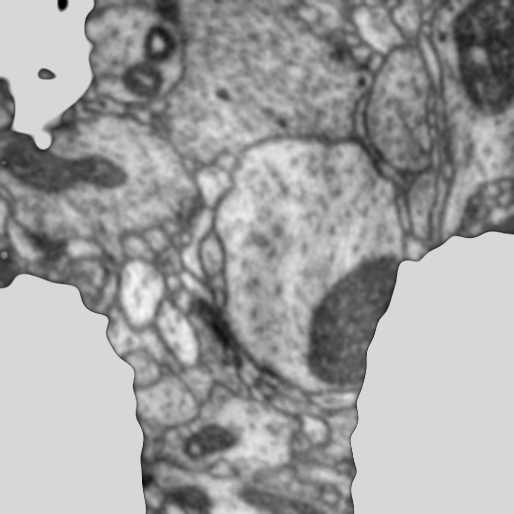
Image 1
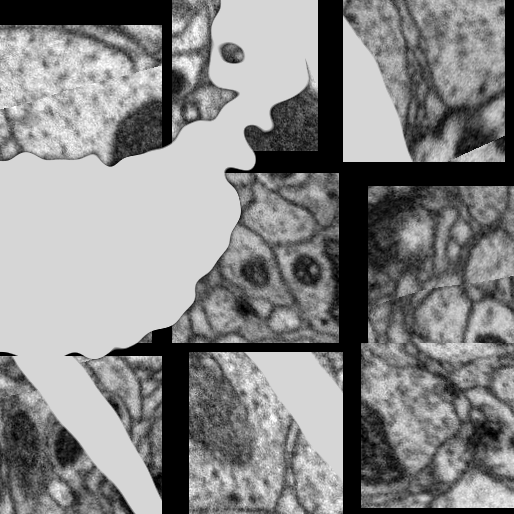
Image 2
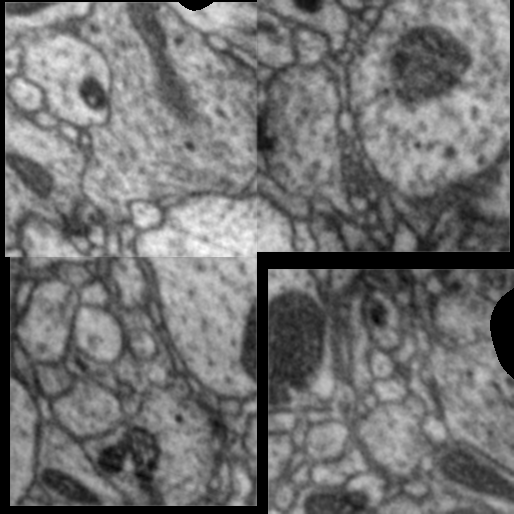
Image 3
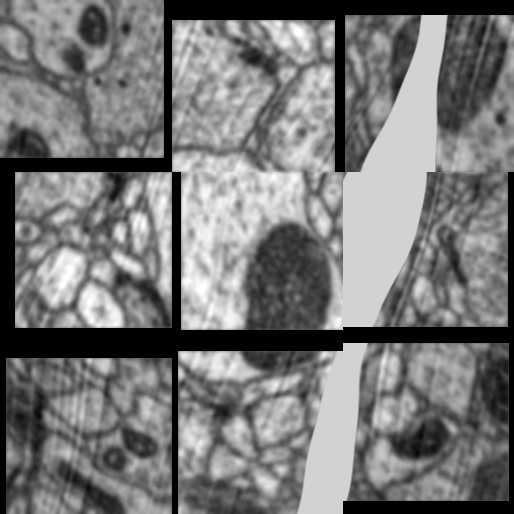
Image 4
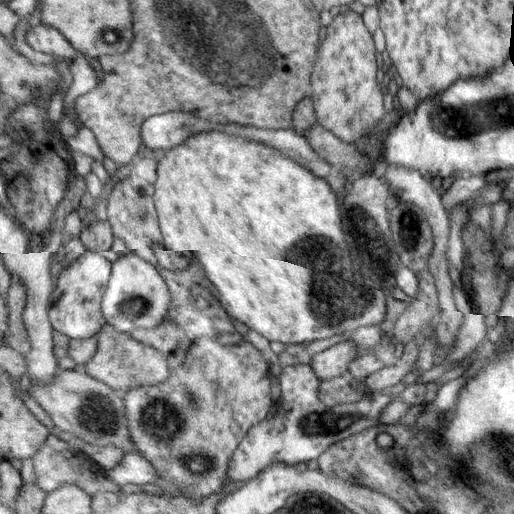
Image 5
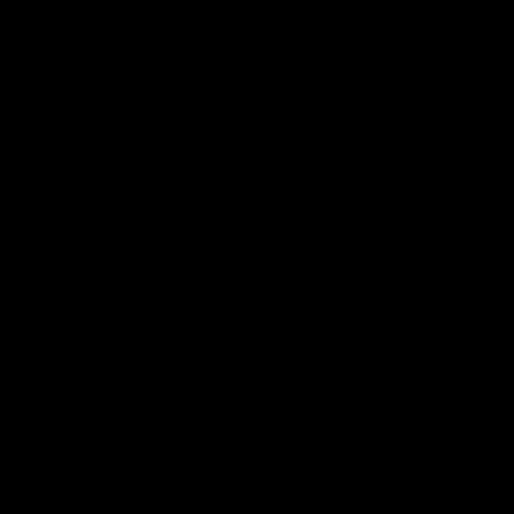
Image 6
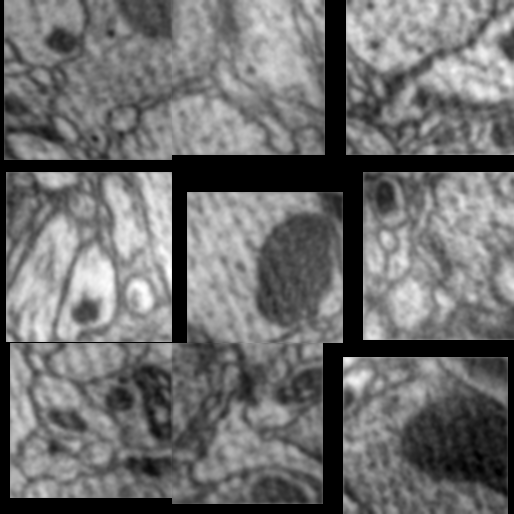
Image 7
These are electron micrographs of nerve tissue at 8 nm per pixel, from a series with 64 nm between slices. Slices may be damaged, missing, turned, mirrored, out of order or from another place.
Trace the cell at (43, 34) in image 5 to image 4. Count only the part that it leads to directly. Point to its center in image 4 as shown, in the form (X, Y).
(12, 40)

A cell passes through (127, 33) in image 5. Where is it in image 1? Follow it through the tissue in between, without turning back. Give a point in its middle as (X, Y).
(135, 57)

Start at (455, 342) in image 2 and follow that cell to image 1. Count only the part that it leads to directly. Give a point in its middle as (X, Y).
(141, 288)

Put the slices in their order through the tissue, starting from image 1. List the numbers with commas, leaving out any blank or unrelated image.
1, 4, 3, 7, 2, 5

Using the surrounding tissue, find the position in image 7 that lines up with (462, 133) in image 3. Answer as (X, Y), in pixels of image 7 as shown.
(443, 13)

